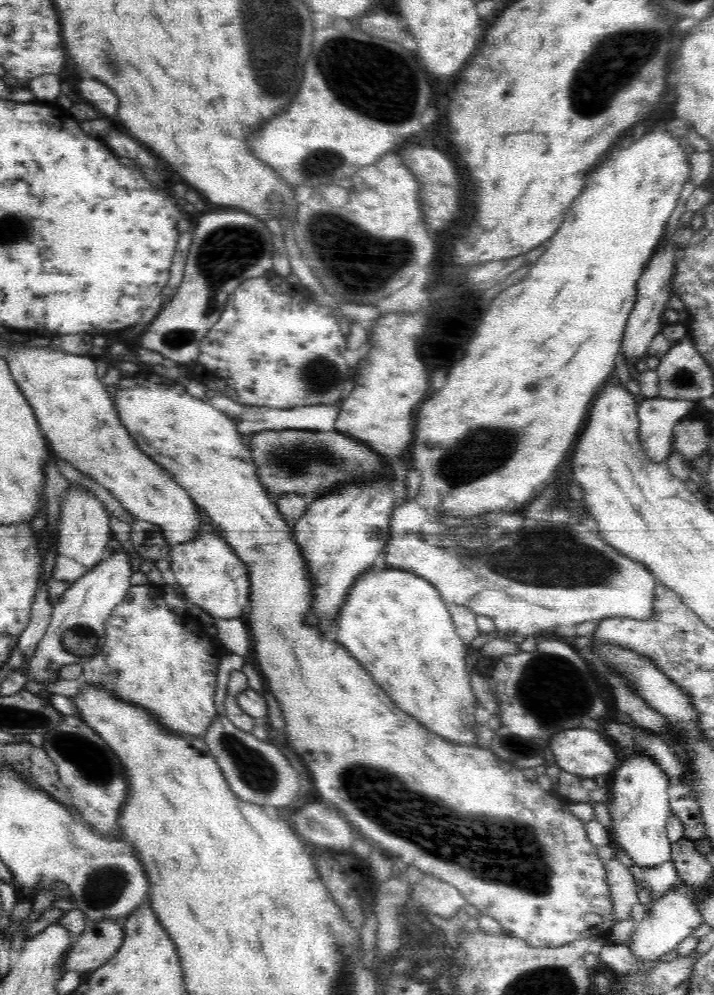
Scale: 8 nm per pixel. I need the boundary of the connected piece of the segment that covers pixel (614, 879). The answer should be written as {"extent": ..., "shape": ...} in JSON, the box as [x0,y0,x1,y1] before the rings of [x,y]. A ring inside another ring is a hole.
{"extent":[604,858,639,922],"shape":[[[612,858],[604,863],[608,889],[612,895],[612,909],[615,922],[631,918],[632,907],[639,903],[637,882],[629,868]]]}

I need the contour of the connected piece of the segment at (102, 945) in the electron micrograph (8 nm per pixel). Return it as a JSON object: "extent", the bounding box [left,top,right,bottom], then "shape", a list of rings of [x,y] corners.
{"extent":[63,919,124,975],"shape":[[[114,919],[87,921],[80,937],[66,952],[63,970],[76,970],[86,975],[108,962],[124,942],[123,927]]]}

